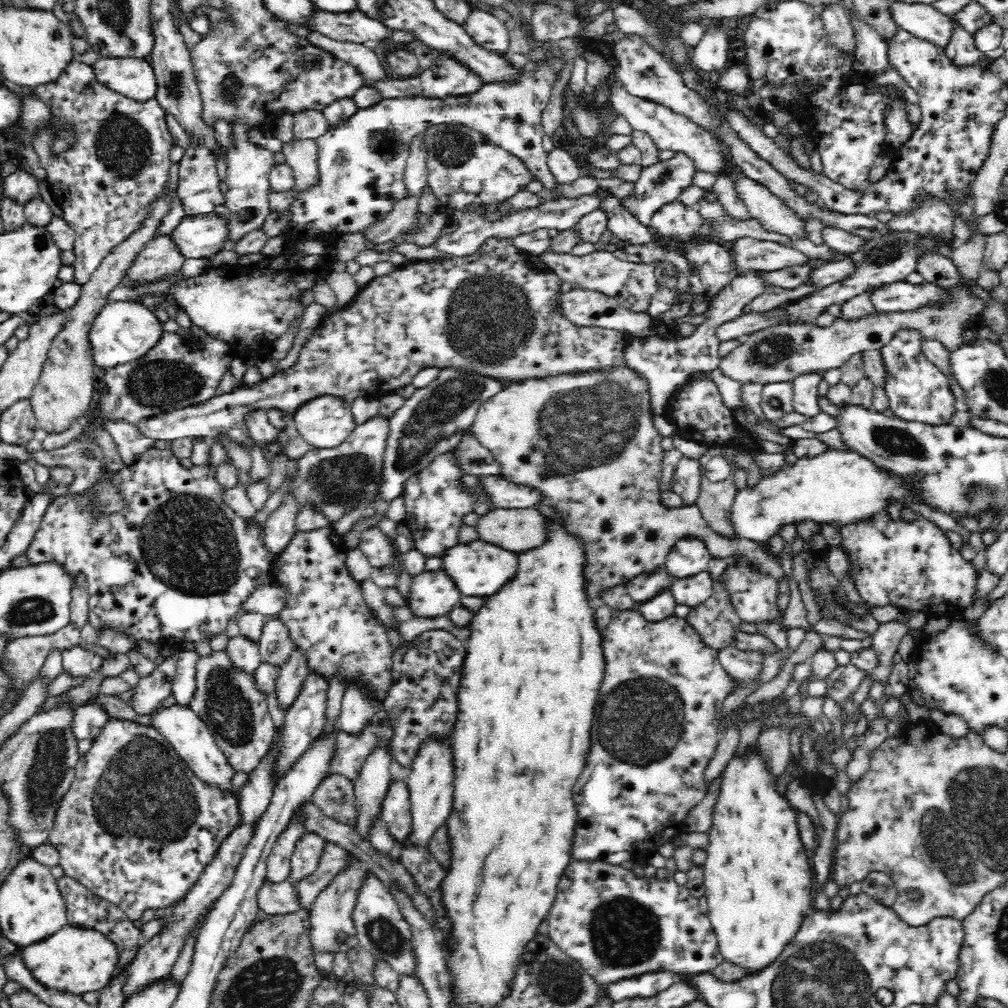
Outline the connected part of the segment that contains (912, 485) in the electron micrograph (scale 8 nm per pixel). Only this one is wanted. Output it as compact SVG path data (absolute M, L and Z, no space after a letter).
M826 446L826 450L820 454L801 455L794 464L785 462L780 470L764 473L754 487L747 486L737 492L731 511L732 525L736 527L736 533L741 538L765 545L772 536L780 534L780 530L790 524L798 527L800 522L816 522L819 527L828 524L839 529L858 522L876 522L882 520L882 517L890 518L888 508L892 506L892 502L898 502L896 506L902 506L903 509L904 506L913 509L919 504L926 505L924 491L920 487L922 478L922 471L913 471L910 475L896 475L892 471L882 471L872 459L851 448L836 450Z

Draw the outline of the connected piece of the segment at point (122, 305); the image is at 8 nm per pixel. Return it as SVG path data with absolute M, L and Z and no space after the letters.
M108 301L94 319L89 332L95 366L107 369L138 360L158 344L164 332L154 311L140 301Z

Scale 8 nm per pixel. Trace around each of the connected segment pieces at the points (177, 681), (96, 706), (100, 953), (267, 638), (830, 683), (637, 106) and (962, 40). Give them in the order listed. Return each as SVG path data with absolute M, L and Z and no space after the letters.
M182 651L175 655L176 674L172 680L172 696L175 703L188 705L193 699L196 686L197 662L200 655L196 651Z
M88 703L75 710L73 731L78 741L98 738L104 725L111 720L100 703Z
M70 924L57 930L52 937L22 947L20 954L27 970L41 986L75 995L105 988L118 962L118 949L106 935Z
M268 617L265 621L258 643L262 662L278 668L289 661L291 652L295 648L288 628L282 625L282 621L273 617Z
M851 662L847 665L837 665L834 672L826 679L827 694L840 704L858 690L858 686L866 677L869 677L868 672L860 670Z
M614 80L607 82L611 108L614 108L618 115L626 117L633 130L643 131L650 135L660 150L673 150L677 155L691 158L698 171L716 175L718 170L722 172L726 168L726 161L724 161L726 157L722 155L722 149L716 143L712 133L691 122L686 116L676 114L667 106L628 94L626 87L620 82L614 82Z
M957 23L956 32L951 36L950 44L943 50L957 68L983 65L983 53L975 46L972 35L967 34Z

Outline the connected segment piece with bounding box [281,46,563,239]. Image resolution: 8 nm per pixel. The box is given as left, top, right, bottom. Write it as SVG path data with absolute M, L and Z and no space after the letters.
M554 46L554 48L552 48L552 52L550 52L550 60L548 60L546 64L542 64L541 66L541 64L531 64L528 62L523 66L523 68L524 69L521 70L521 79L519 80L519 83L494 83L483 85L483 87L476 94L465 97L446 97L443 99L428 99L424 97L382 99L382 102L379 102L374 106L358 109L356 114L354 114L354 116L352 116L346 124L342 124L340 128L330 128L326 134L323 134L319 139L315 140L318 147L317 161L319 164L320 173L319 181L317 182L317 185L314 185L311 189L302 191L299 194L299 197L289 206L288 210L290 211L290 217L292 218L292 222L294 222L294 224L290 224L290 226L285 227L281 233L282 236L285 237L289 230L292 230L293 234L297 232L320 232L319 234L312 234L312 236L317 236L318 239L321 239L323 234L331 233L333 231L343 232L344 234L361 232L364 228L366 228L366 226L370 226L372 222L382 220L382 218L384 218L384 216L386 216L386 214L393 209L393 206L399 200L402 200L407 196L406 185L404 184L404 168L407 163L408 150L411 148L412 139L416 136L422 135L430 126L435 125L446 125L448 123L453 123L478 130L480 133L484 134L484 137L491 140L494 144L501 146L504 150L510 152L510 154L514 154L518 158L522 158L526 163L526 166L531 170L534 179L543 184L543 188L554 188L558 182L548 168L546 162L547 153L544 149L542 149L542 135L545 133L543 132L543 128L541 126L541 116L542 110L544 110L546 105L550 102L550 91L552 84L559 79L558 72L563 69L563 54L558 47Z

